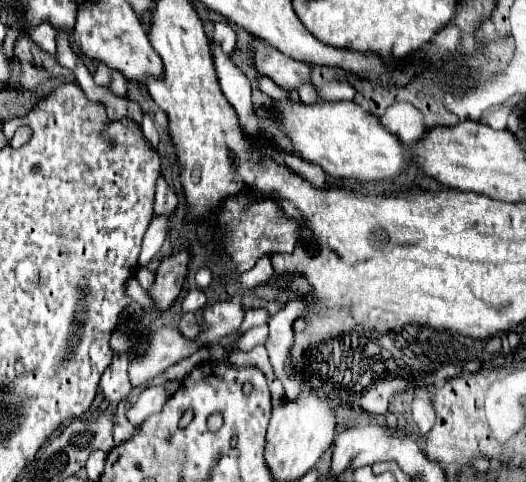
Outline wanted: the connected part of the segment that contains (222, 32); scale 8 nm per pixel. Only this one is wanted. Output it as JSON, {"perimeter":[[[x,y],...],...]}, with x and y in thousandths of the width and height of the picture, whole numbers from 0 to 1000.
{"perimeter":[[[409,48],[409,60],[405,60],[405,89],[413,89],[428,114],[439,114],[443,102],[447,102],[447,85],[451,85],[451,73],[447,64],[439,60],[435,48]]]}

